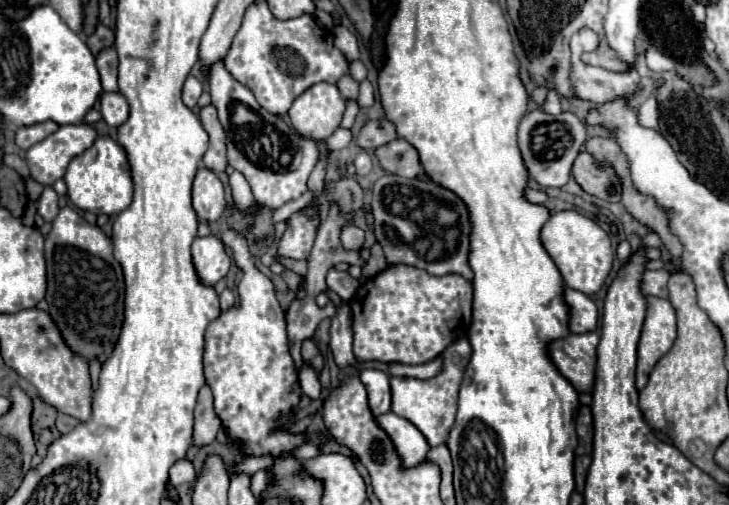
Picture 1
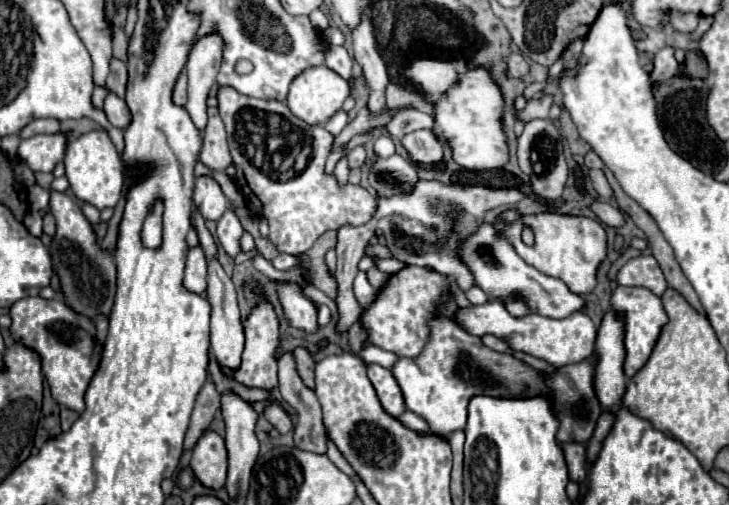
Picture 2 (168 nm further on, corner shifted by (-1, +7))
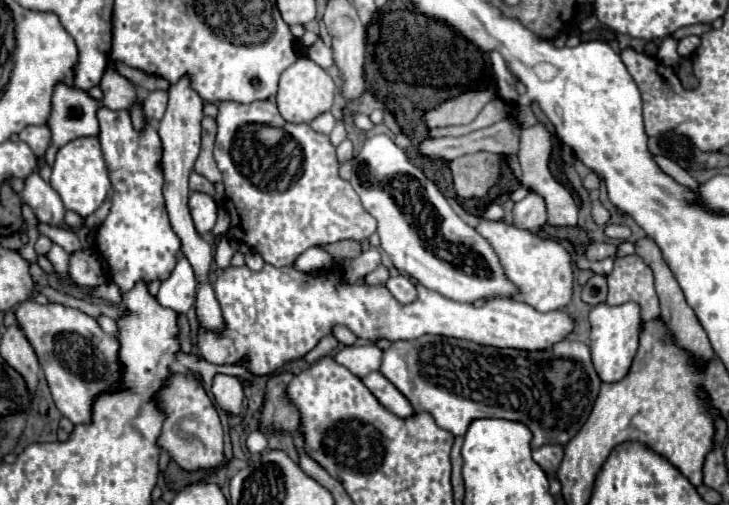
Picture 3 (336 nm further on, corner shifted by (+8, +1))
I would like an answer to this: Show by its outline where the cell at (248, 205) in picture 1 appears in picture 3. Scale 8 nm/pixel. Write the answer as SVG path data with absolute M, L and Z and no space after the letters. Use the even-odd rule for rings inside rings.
M223 238L215 248L215 264L217 268L227 268L231 264L231 258L237 250L237 242L231 238Z

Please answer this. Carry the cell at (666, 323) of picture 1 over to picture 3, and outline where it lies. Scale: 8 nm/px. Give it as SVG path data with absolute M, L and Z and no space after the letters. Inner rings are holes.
M633 302L621 304L621 306L607 306L607 304L597 304L597 308L591 308L589 314L591 322L591 358L593 366L597 368L597 374L601 376L603 382L619 382L631 366L631 360L637 352L639 344L639 306Z

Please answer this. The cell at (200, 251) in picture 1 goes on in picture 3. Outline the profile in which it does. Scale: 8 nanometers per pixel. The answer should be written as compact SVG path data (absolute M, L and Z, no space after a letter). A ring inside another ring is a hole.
M181 258L177 262L177 268L173 270L173 276L169 276L169 280L161 284L155 300L163 308L171 308L177 314L187 314L195 304L195 290L197 290L197 280L193 268L187 258Z

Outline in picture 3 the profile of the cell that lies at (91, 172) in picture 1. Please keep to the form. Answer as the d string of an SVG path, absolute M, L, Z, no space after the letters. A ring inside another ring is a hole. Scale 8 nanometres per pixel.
M77 138L61 146L53 162L53 174L49 178L49 184L61 196L63 206L67 210L77 212L81 218L87 218L89 214L93 214L103 204L111 188L99 140L97 138Z

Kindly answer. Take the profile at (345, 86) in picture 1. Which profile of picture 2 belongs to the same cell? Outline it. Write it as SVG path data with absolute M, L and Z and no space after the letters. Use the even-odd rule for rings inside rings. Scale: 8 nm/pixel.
M328 46L326 50L326 66L334 70L344 80L350 80L352 76L352 58L348 56L344 46Z

